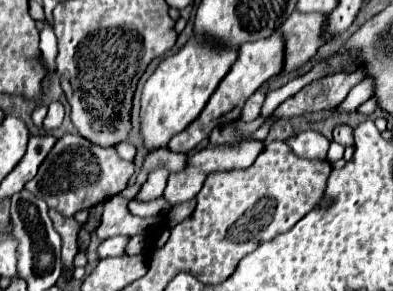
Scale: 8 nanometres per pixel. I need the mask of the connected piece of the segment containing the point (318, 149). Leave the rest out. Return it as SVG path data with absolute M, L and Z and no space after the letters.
M301 132L287 140L287 144L293 148L293 152L299 158L309 158L309 160L327 160L327 150L329 150L329 140L323 134L317 132Z

